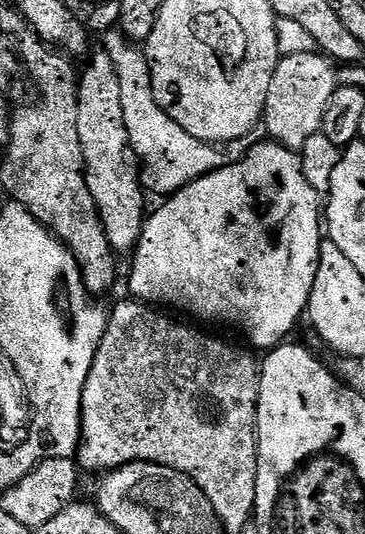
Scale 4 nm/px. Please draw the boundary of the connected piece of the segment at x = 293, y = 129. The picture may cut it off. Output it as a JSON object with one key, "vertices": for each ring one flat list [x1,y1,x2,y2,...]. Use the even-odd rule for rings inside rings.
{"vertices":[[318,50,280,58,273,73,273,81,269,81,269,93,261,120,274,142,282,143,284,147,301,149,309,137,320,134,325,105,329,105,329,97,333,97,337,86,335,70,336,64]]}

